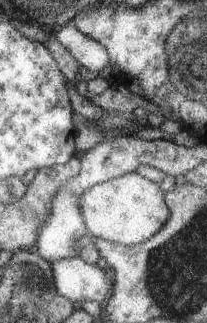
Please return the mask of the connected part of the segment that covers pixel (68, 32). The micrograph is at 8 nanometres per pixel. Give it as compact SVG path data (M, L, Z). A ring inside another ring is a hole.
M67 22L65 26L53 30L55 32L55 38L57 42L75 58L75 62L79 66L83 66L85 70L93 72L93 74L99 74L99 70L103 70L107 64L109 64L109 58L107 58L107 52L105 48L91 40L89 36L81 34L73 22Z

